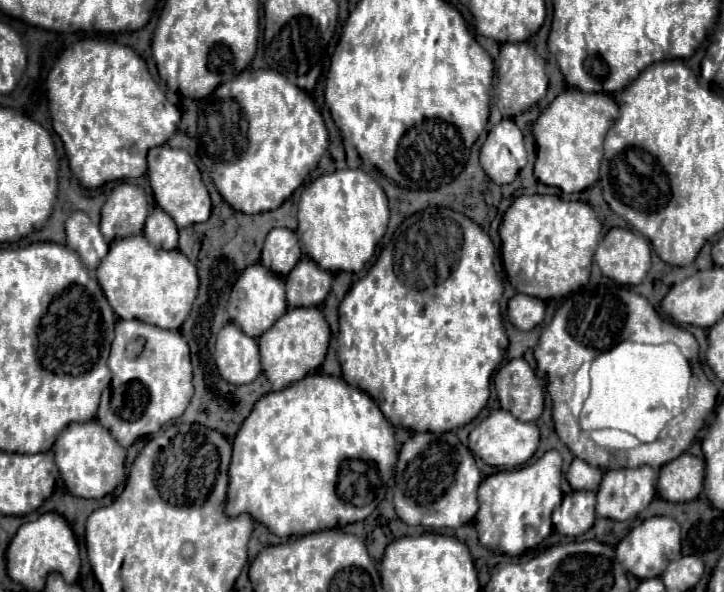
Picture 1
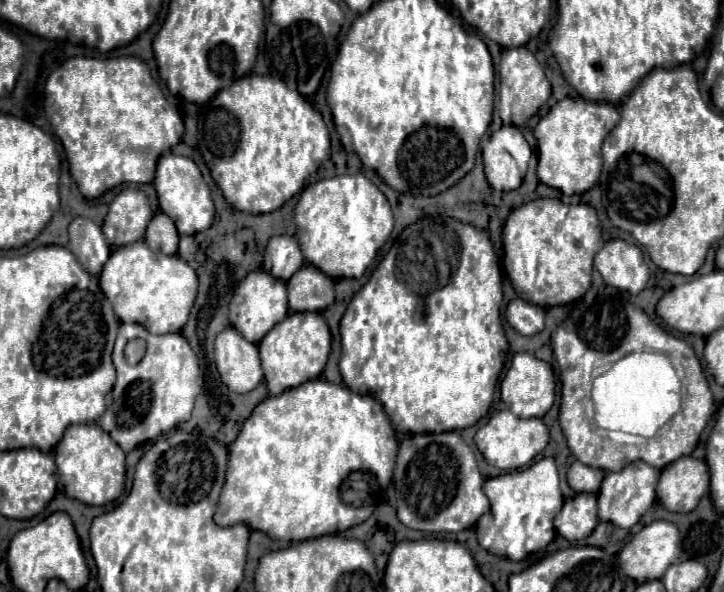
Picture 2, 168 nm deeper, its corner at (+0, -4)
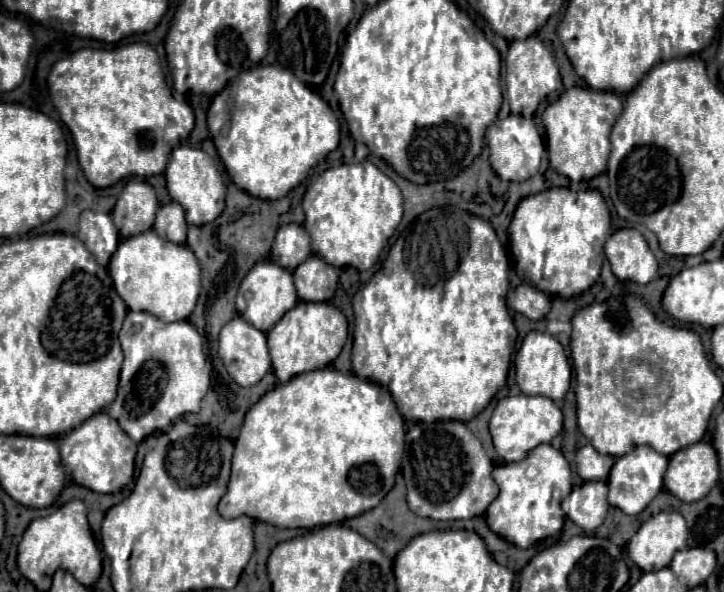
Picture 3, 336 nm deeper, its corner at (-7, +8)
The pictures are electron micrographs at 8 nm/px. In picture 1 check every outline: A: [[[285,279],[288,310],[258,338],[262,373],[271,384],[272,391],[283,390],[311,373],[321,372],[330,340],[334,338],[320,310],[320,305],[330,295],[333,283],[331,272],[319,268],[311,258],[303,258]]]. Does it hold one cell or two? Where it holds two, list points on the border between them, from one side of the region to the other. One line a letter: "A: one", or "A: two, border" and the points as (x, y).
A: two, border (288, 307), (304, 306), (319, 307)

